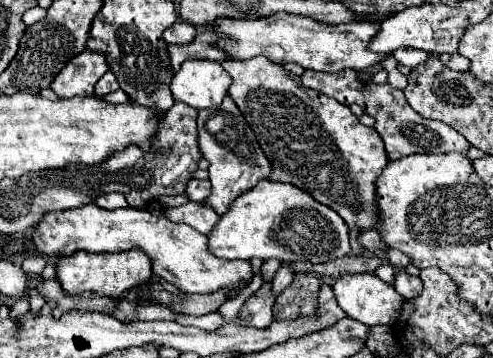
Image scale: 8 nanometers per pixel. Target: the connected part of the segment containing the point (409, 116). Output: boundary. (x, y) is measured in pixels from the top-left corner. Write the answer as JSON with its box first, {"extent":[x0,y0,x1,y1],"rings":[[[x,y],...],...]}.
{"extent":[302,69,468,161],"rings":[[[344,69],[340,73],[316,73],[316,71],[304,71],[302,75],[302,85],[316,89],[320,93],[324,93],[326,97],[336,99],[338,103],[344,105],[352,105],[358,103],[364,113],[368,113],[370,117],[376,119],[374,127],[380,133],[384,145],[386,145],[386,153],[390,157],[390,161],[402,159],[406,155],[412,153],[466,153],[468,151],[468,141],[450,125],[440,123],[440,121],[430,121],[424,119],[420,115],[416,115],[416,111],[408,105],[404,93],[400,89],[394,89],[392,85],[376,85],[376,83],[362,83],[356,77],[356,71],[352,69]]]}

